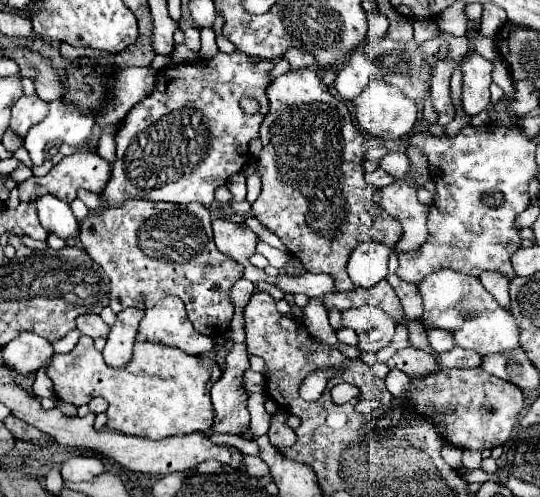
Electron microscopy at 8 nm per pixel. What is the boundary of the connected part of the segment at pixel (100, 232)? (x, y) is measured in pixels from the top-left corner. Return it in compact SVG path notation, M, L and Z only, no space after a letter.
M131 200L131 204L123 204L123 208L105 208L97 216L89 216L81 222L81 242L85 252L101 264L101 268L111 278L111 310L121 312L125 308L151 308L159 298L177 296L183 300L187 308L187 316L193 328L211 338L223 336L233 318L233 308L229 300L229 290L243 276L243 268L235 264L229 256L217 250L213 242L211 216L209 210L199 204L167 204L167 202L147 202L147 200Z

